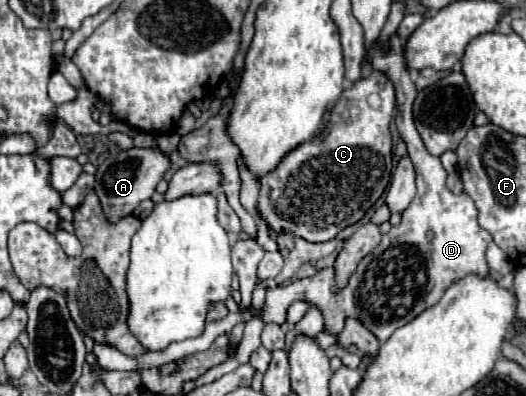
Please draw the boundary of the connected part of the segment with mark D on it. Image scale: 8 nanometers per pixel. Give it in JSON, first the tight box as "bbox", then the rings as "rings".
{"bbox":[93,36,491,370],"rings":[[[397,36],[391,38],[391,50],[387,54],[381,54],[379,46],[375,46],[369,66],[371,66],[371,72],[377,72],[377,70],[383,72],[395,86],[395,98],[397,98],[395,122],[397,122],[401,138],[407,144],[409,158],[417,172],[417,194],[415,194],[413,202],[409,204],[409,208],[403,212],[401,224],[393,226],[385,234],[383,242],[357,264],[347,286],[339,288],[339,290],[333,288],[337,276],[335,276],[335,268],[329,266],[329,268],[317,270],[315,276],[301,278],[291,284],[279,284],[275,288],[267,288],[267,298],[265,298],[263,308],[259,308],[259,310],[255,310],[253,306],[239,308],[237,312],[225,316],[223,320],[209,322],[201,336],[173,342],[173,344],[169,344],[169,348],[165,348],[161,352],[149,352],[149,354],[143,354],[141,358],[129,358],[107,344],[95,344],[93,354],[101,368],[105,368],[105,370],[151,368],[151,366],[167,364],[169,360],[179,360],[183,356],[203,352],[211,346],[211,342],[219,334],[229,334],[233,326],[237,326],[239,322],[249,322],[255,316],[259,316],[265,324],[275,322],[279,326],[285,326],[287,308],[295,300],[305,300],[309,306],[317,308],[323,314],[325,332],[329,332],[329,334],[341,332],[347,318],[357,318],[365,324],[365,328],[369,328],[369,332],[373,332],[377,336],[379,342],[385,342],[397,330],[397,326],[409,324],[423,310],[437,304],[439,298],[443,296],[443,292],[453,282],[461,280],[467,274],[487,276],[489,268],[485,262],[485,248],[487,248],[491,236],[487,230],[483,230],[477,224],[477,208],[475,208],[473,200],[465,192],[453,194],[447,188],[447,172],[441,166],[441,160],[437,156],[429,154],[423,146],[423,140],[413,124],[413,114],[411,114],[417,90],[405,68],[403,44],[399,42],[399,38]]]}

